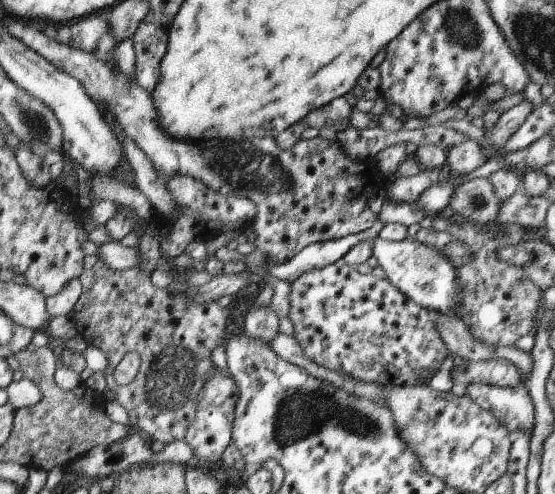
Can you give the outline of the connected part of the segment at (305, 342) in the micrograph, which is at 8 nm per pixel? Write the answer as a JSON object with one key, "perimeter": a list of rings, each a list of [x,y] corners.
{"perimeter":[[[342,259],[302,273],[290,283],[287,317],[293,323],[293,337],[309,361],[325,369],[345,373],[355,381],[407,387],[425,385],[429,380],[427,375],[438,369],[448,351],[437,335],[431,311],[407,299],[385,278],[362,275]]]}

